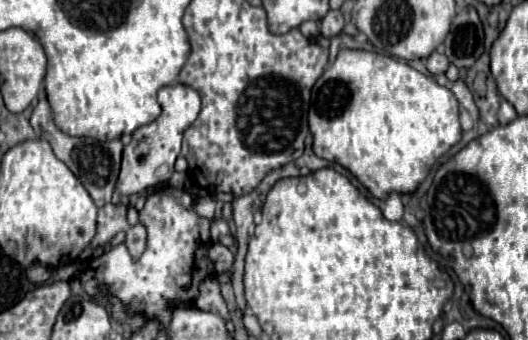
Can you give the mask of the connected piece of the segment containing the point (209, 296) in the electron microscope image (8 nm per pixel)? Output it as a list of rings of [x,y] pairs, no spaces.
[[[205,277],[199,285],[199,295],[197,299],[193,301],[193,305],[197,309],[203,309],[203,311],[213,311],[221,317],[227,317],[227,307],[225,307],[225,301],[223,301],[223,295],[221,295],[221,289],[219,289],[219,281],[215,281],[215,277]]]

